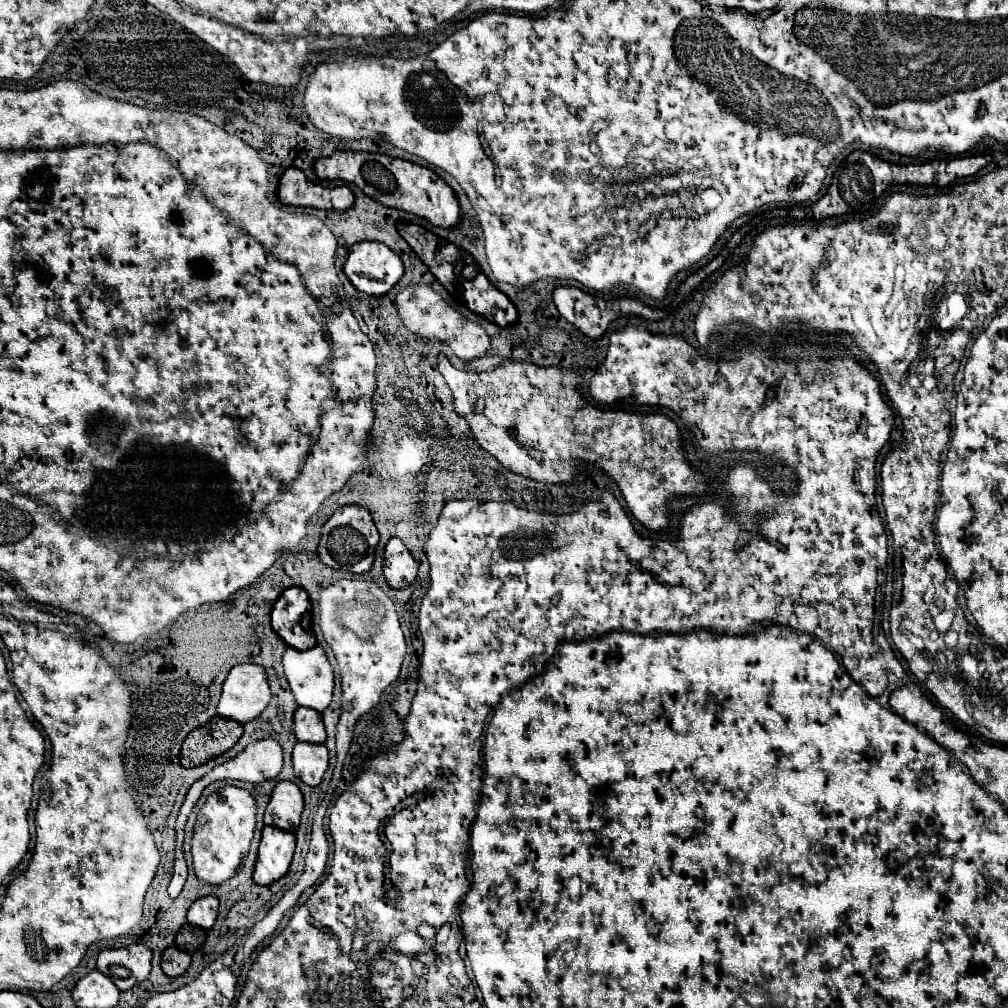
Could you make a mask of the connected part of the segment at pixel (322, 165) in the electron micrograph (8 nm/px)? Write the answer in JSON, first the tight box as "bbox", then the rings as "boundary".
{"bbox":[314,152,460,228],"boundary":[[[336,152],[332,156],[316,160],[314,170],[320,180],[344,180],[344,182],[356,184],[372,200],[388,208],[416,214],[438,228],[454,228],[460,224],[460,204],[454,190],[430,168],[424,168],[406,160],[390,158],[386,154]]]}

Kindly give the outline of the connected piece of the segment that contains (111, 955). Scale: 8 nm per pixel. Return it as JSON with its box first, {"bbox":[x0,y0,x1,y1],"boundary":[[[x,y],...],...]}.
{"bbox":[96,944,152,992],"boundary":[[[130,944],[128,948],[104,950],[98,956],[96,968],[106,974],[118,990],[126,992],[138,982],[144,982],[150,974],[152,950],[144,944]]]}

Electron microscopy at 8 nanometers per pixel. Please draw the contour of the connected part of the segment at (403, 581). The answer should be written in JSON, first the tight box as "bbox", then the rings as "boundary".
{"bbox":[384,538,418,588],"boundary":[[[390,538],[384,548],[384,576],[392,588],[406,588],[416,580],[418,564],[398,538]]]}

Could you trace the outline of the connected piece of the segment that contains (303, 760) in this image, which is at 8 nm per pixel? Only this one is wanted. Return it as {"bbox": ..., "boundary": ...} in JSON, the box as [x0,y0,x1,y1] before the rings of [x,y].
{"bbox":[292,742,328,786],"boundary":[[[296,742],[292,752],[294,774],[308,786],[318,786],[328,770],[328,750],[324,744],[312,746],[308,742]]]}

